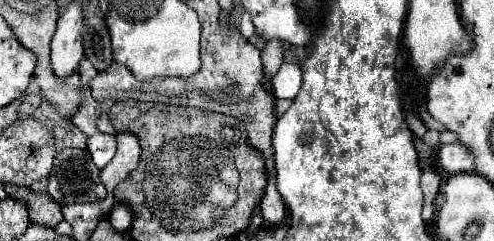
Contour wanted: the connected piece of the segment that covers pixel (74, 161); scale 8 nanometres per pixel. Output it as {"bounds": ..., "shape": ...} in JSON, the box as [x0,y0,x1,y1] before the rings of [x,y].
{"bounds":[47,148,103,206],"shape":[[[65,148],[53,162],[47,194],[61,206],[65,204],[65,190],[73,190],[75,202],[93,202],[103,200],[99,184],[99,168],[93,164],[91,154],[87,150]]]}

